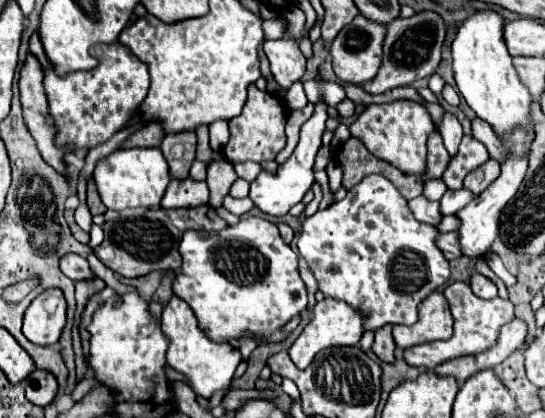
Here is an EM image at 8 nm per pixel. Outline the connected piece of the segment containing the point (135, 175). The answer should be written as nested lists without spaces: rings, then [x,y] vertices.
[[[117,149],[109,157],[101,159],[93,171],[97,181],[97,191],[107,209],[123,211],[129,207],[157,207],[171,181],[167,161],[161,149]]]

